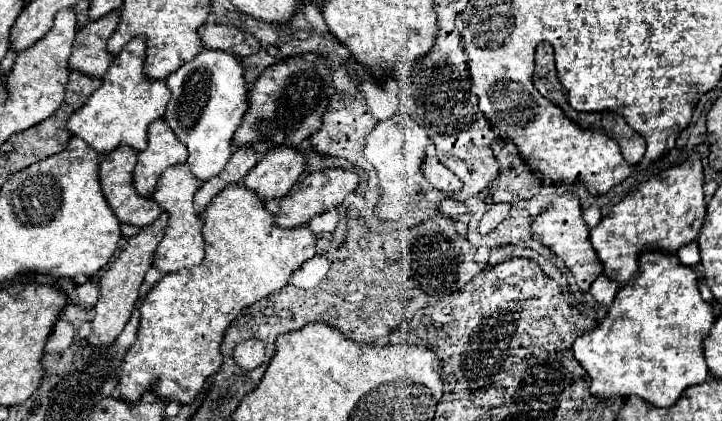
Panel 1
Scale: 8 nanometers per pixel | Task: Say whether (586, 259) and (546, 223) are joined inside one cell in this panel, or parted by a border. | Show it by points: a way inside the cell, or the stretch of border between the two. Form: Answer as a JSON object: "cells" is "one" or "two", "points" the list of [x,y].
{"cells":"one","points":[[561,241]]}

